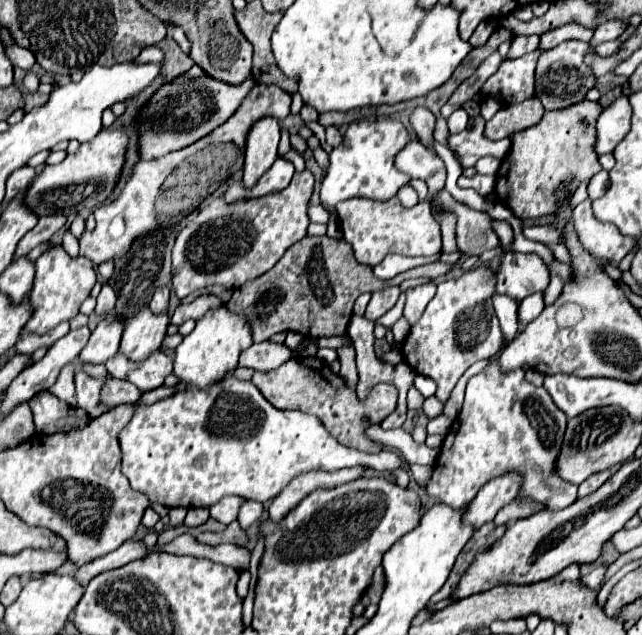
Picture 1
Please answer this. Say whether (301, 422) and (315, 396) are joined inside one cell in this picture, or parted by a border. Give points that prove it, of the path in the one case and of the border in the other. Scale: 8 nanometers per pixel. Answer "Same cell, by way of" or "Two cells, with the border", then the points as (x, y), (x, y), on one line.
Two cells, with the border (251, 381), (276, 409), (298, 410), (316, 416), (322, 421), (324, 427), (338, 440), (339, 444), (350, 449), (375, 454)

